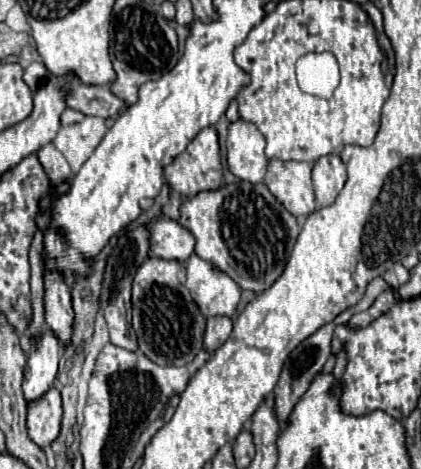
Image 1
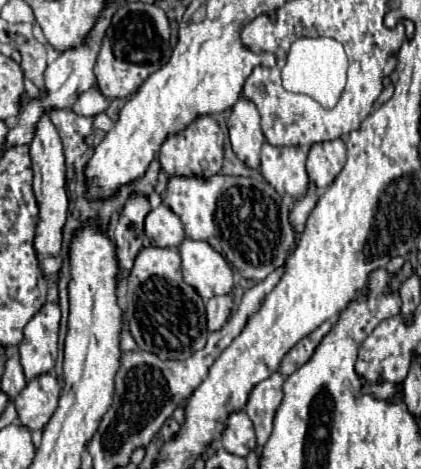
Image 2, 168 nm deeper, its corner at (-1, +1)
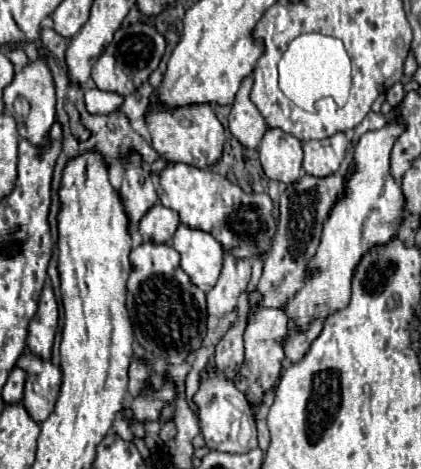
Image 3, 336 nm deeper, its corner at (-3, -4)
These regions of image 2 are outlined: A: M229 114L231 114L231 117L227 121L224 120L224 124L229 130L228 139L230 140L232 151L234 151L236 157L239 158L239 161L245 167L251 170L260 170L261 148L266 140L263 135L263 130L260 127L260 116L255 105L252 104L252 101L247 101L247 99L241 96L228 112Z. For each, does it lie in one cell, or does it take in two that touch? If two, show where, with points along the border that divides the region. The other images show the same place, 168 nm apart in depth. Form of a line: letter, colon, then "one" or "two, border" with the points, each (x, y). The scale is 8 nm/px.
A: one

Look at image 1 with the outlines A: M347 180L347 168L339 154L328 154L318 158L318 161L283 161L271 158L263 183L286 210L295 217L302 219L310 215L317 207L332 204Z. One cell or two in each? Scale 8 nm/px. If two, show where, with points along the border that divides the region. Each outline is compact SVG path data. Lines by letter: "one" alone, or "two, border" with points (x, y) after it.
A: two, border (313, 163), (310, 179), (317, 206)

